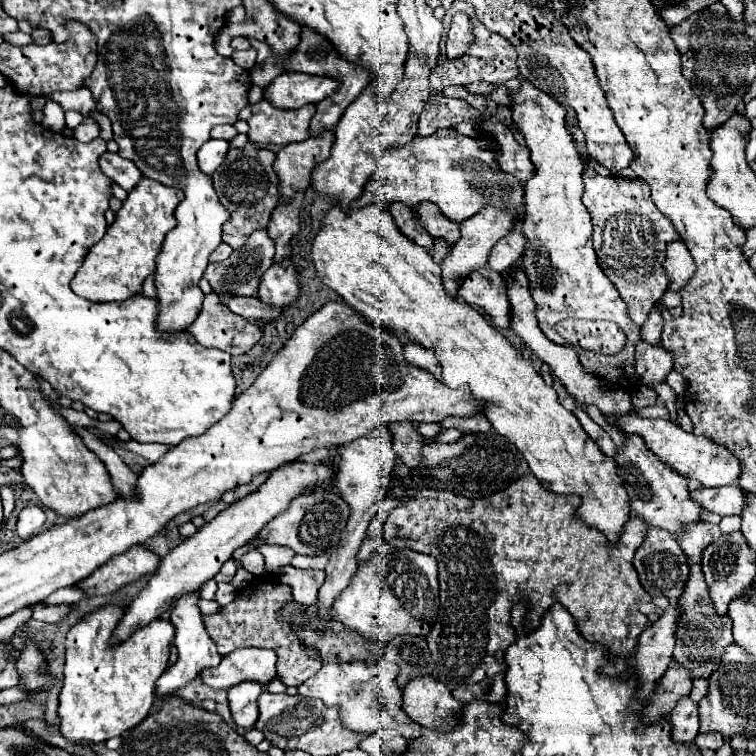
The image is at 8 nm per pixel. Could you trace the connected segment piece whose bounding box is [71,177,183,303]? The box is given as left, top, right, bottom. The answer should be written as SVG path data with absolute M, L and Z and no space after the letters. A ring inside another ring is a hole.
M141 179L141 183L129 191L123 207L117 213L115 223L107 229L105 237L93 245L71 279L71 289L91 303L125 301L141 293L143 281L155 273L155 257L161 249L165 235L175 227L173 211L183 199L183 193L173 187L165 187L153 179Z

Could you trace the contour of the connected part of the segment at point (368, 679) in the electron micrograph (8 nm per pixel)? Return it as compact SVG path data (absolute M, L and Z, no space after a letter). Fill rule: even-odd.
M363 659L349 661L347 665L341 663L323 663L323 667L303 681L297 691L303 697L319 697L325 705L339 705L341 707L341 721L351 731L371 733L381 729L395 729L407 731L415 729L417 725L405 715L401 709L401 689L395 683L399 673L397 663L379 659L375 665L367 665Z

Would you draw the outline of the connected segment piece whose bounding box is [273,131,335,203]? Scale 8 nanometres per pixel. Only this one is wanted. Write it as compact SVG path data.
M327 131L319 137L285 145L277 151L273 169L279 177L279 191L283 195L281 203L287 203L287 199L291 199L297 191L305 191L309 187L313 167L329 157L333 139L335 135Z

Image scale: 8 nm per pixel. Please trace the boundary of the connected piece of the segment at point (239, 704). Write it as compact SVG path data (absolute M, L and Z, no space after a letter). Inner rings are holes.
M239 683L231 687L229 693L229 709L233 715L233 721L241 729L253 729L259 719L257 709L257 697L261 693L261 685L257 683Z

